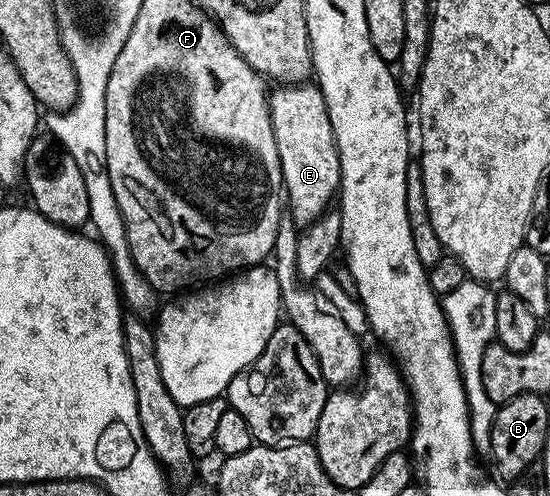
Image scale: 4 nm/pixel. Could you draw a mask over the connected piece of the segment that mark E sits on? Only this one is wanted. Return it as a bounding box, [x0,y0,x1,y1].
[268,83,340,227]

